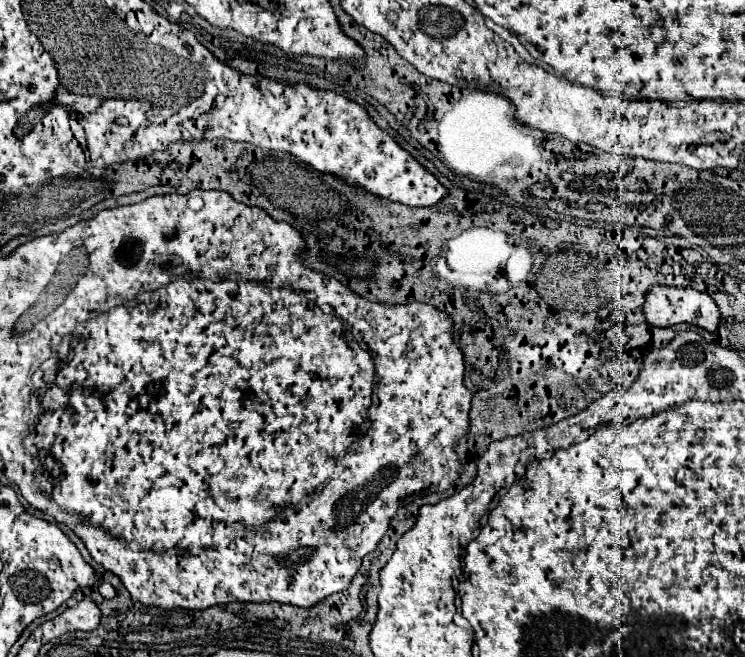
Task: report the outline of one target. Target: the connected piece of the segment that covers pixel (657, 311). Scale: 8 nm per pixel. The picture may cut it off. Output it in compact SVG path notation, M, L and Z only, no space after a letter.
M652 285L644 295L642 311L644 311L646 321L654 327L668 327L668 325L676 325L676 323L692 323L692 325L698 325L706 331L716 331L718 321L720 321L718 307L710 299L710 295L700 293L696 289L670 287L670 285Z

